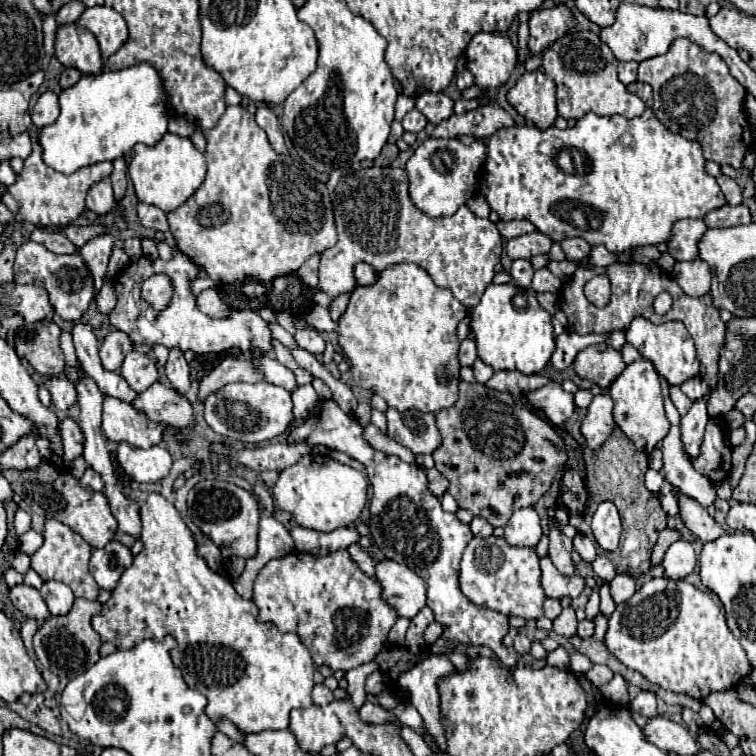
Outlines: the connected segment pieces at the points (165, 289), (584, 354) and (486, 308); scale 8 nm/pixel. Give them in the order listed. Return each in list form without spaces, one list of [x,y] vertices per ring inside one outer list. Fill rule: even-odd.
[[[152,275],[142,285],[142,299],[148,301],[152,307],[166,307],[170,295],[172,295],[172,287],[166,275]]]
[[[598,343],[582,349],[576,355],[572,367],[580,377],[594,381],[602,389],[608,389],[626,363],[622,361],[620,351],[608,347],[606,343]]]
[[[512,283],[506,285],[488,285],[480,303],[470,311],[472,315],[472,331],[478,343],[478,355],[484,363],[492,365],[494,371],[520,371],[524,375],[534,375],[540,373],[546,363],[550,361],[552,353],[554,353],[554,329],[552,329],[552,321],[550,321],[550,313],[546,309],[540,307],[540,303],[536,301],[536,293],[534,291],[522,291],[520,287],[514,287]],[[520,295],[526,299],[524,307],[518,307],[514,303],[514,297]]]

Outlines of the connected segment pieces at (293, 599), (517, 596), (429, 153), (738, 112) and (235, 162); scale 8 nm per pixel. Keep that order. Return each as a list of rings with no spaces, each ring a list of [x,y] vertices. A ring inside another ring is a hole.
[[[346,549],[334,551],[326,557],[290,553],[280,559],[270,559],[254,581],[254,603],[258,607],[258,621],[274,623],[282,633],[296,633],[312,653],[316,665],[328,665],[332,671],[350,671],[362,663],[370,663],[386,643],[390,627],[398,615],[388,603],[382,603],[378,583],[362,573],[350,559]]]
[[[474,537],[468,543],[460,563],[460,587],[472,603],[506,617],[522,617],[526,621],[544,617],[542,603],[546,595],[540,585],[538,555],[528,547],[510,547],[504,537]]]
[[[426,139],[422,145],[416,147],[406,163],[412,203],[432,219],[454,215],[458,207],[474,195],[484,161],[486,145],[482,141],[464,145],[458,139]]]
[[[674,39],[668,53],[646,59],[640,63],[638,69],[638,81],[648,83],[654,89],[652,97],[652,109],[656,117],[674,133],[680,133],[686,139],[694,139],[702,145],[706,161],[716,161],[720,165],[728,163],[734,169],[742,169],[744,153],[752,147],[752,133],[750,123],[744,113],[744,95],[746,89],[730,75],[730,69],[726,67],[724,59],[716,53],[708,53],[690,39]]]
[[[242,105],[228,107],[218,125],[202,133],[208,139],[204,151],[208,163],[206,179],[184,205],[168,213],[168,223],[178,249],[196,265],[204,267],[216,285],[246,279],[270,283],[280,275],[298,271],[308,257],[320,255],[328,247],[336,245],[338,239],[326,185],[308,177],[302,165],[290,155],[278,155],[270,147],[266,133],[254,121],[254,115],[250,115]]]

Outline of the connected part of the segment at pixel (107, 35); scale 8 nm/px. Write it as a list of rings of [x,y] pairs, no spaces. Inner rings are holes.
[[[96,5],[96,7],[88,7],[80,19],[78,25],[86,27],[88,31],[94,33],[94,37],[100,43],[100,51],[102,51],[102,59],[106,61],[112,53],[116,53],[124,41],[128,39],[128,27],[124,17],[114,11],[112,7],[104,7],[104,5]]]

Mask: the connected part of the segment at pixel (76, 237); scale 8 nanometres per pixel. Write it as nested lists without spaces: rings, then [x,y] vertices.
[[[66,225],[66,227],[62,227],[62,233],[70,239],[70,243],[74,243],[74,245],[80,249],[80,247],[82,247],[86,241],[90,241],[92,237],[96,237],[96,235],[100,235],[100,233],[106,233],[106,229],[100,227],[100,225],[88,225],[88,227]]]

